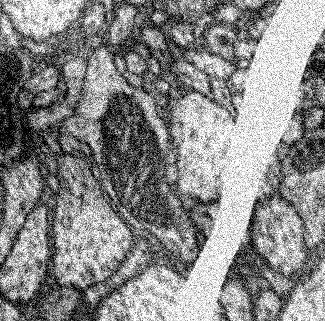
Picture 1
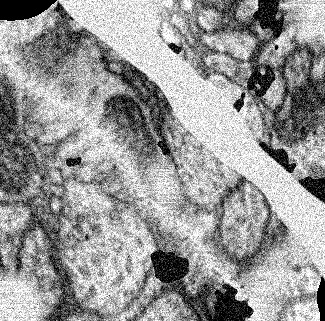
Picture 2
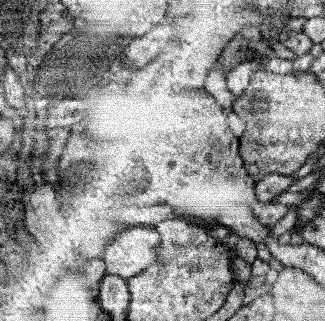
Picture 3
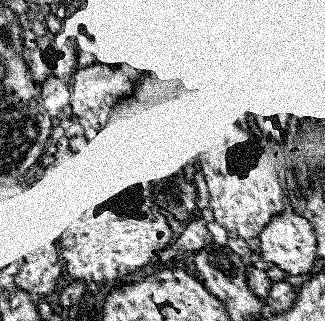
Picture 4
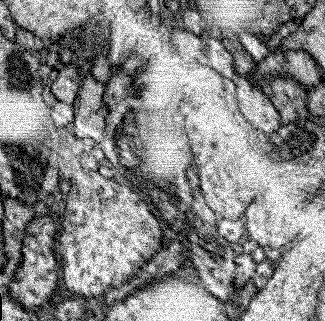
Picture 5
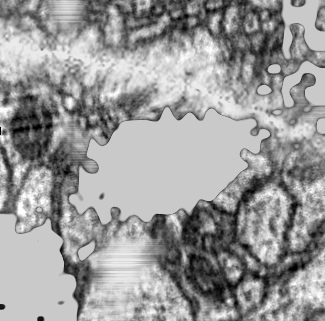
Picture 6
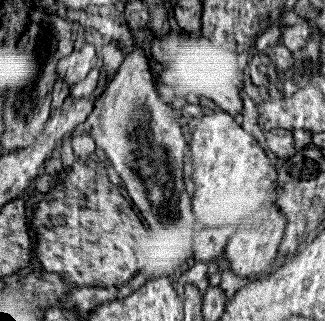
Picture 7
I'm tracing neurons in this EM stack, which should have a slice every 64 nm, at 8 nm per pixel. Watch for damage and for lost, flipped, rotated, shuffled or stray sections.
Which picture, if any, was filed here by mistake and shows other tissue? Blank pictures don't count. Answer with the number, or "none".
3

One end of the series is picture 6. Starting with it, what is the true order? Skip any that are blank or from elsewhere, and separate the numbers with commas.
6, 4, 5, 2, 1, 7

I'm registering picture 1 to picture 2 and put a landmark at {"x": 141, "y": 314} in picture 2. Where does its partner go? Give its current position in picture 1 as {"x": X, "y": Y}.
{"x": 124, "y": 282}

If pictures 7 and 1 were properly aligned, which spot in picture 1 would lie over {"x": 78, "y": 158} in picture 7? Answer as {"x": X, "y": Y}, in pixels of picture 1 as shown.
{"x": 69, "y": 157}

